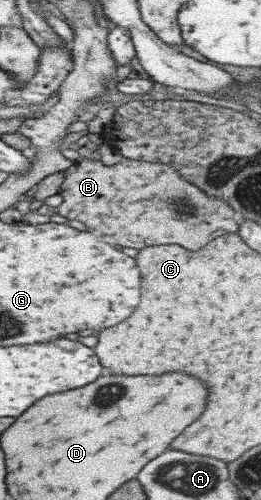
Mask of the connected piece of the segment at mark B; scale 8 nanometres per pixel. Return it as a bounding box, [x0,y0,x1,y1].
[55,158,238,251]

